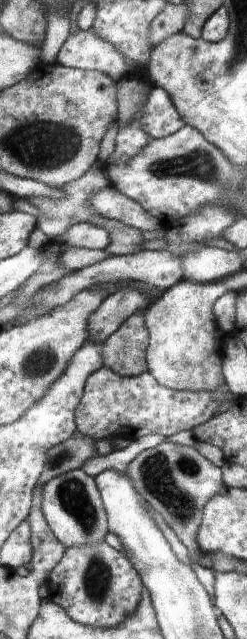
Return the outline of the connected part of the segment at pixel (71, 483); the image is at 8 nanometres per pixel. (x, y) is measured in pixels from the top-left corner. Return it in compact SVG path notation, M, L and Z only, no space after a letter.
M84 469L63 474L45 486L43 511L56 536L64 541L68 548L106 541L111 531L107 507L97 477L88 474Z

